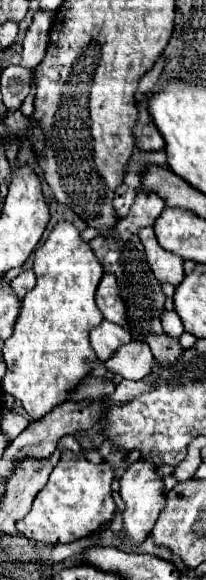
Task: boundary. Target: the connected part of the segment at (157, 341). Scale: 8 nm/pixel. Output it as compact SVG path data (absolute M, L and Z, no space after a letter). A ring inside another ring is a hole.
M150 335L150 337L146 337L146 341L148 341L154 357L162 365L170 365L180 357L182 345L176 339L168 337L168 335Z

